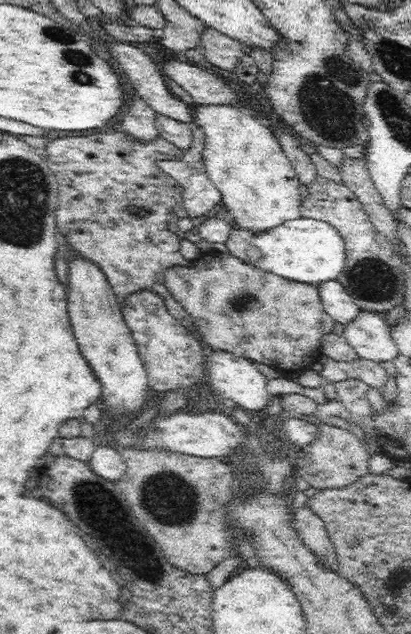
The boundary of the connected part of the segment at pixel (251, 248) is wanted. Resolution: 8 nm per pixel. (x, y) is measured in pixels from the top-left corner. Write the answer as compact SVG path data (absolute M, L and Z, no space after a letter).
M303 216L286 221L265 233L255 234L237 227L229 234L223 247L261 269L314 285L337 280L346 268L347 261L346 241L341 232L327 221Z

